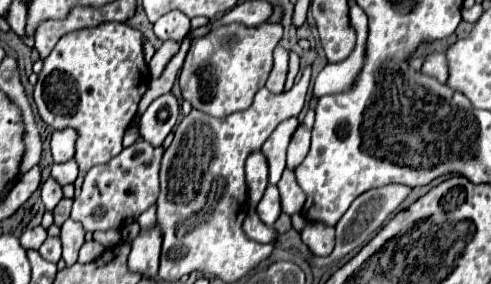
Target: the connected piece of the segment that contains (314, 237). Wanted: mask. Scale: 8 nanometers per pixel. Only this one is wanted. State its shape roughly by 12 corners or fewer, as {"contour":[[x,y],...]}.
{"contour":[[307,223],[301,239],[315,255],[329,255],[335,229]]}

